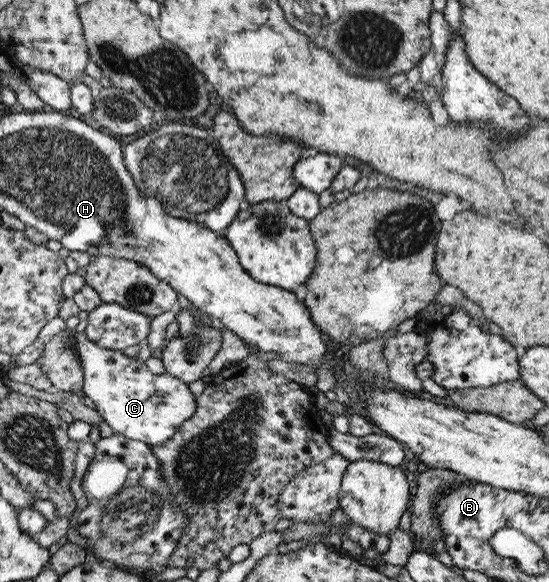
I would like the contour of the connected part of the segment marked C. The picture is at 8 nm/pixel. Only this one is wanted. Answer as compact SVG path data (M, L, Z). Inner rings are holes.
M84 332L73 333L73 349L83 377L81 390L92 400L94 409L113 433L152 447L171 439L180 424L194 413L195 397L188 390L187 383L177 377L166 372L160 375L152 373L142 360L100 347L90 341Z

